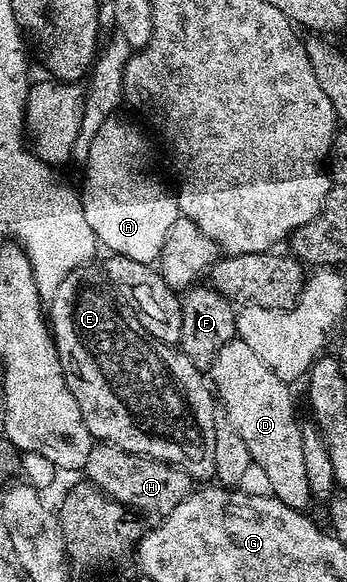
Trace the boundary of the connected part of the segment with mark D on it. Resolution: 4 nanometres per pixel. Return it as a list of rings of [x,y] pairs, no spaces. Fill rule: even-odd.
[[[237,338],[229,340],[214,356],[214,362],[208,368],[208,376],[221,407],[227,412],[229,427],[234,428],[240,438],[244,438],[244,446],[248,446],[251,461],[260,465],[264,474],[268,474],[271,493],[290,508],[309,509],[312,497],[308,490],[308,474],[304,472],[302,430],[300,420],[294,417],[294,400],[290,397],[291,385],[276,378],[276,374],[272,374],[272,370],[268,370],[264,362],[260,362],[259,356],[243,340]]]

